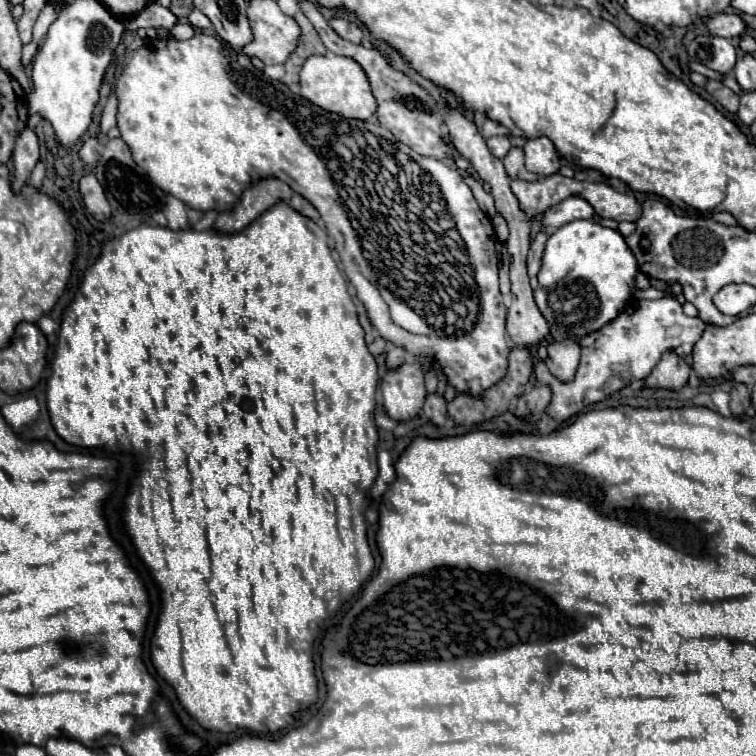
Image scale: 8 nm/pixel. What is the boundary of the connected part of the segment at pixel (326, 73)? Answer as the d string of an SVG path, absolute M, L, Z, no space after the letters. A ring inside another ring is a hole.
M310 56L300 70L300 94L320 108L326 108L328 112L340 114L344 118L368 120L376 112L376 98L364 68L346 56Z

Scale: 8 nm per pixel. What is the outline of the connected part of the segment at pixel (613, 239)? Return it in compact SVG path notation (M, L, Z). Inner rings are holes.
M574 220L548 238L538 282L540 288L552 292L536 292L534 298L546 322L552 324L550 332L554 336L578 340L596 332L622 312L630 300L636 274L638 262L618 230L604 228L592 220Z

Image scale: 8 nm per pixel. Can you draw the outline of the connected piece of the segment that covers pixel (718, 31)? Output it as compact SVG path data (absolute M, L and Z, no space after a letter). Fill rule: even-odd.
M722 12L722 14L716 14L714 18L710 18L708 30L714 36L722 36L722 38L734 40L734 38L740 38L744 34L746 22L738 14L726 14L726 12Z

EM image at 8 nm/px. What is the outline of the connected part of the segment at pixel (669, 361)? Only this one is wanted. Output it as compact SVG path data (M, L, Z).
M666 350L662 354L658 366L646 378L646 386L680 390L688 382L690 372L692 372L692 362L688 358L678 356L674 350Z

